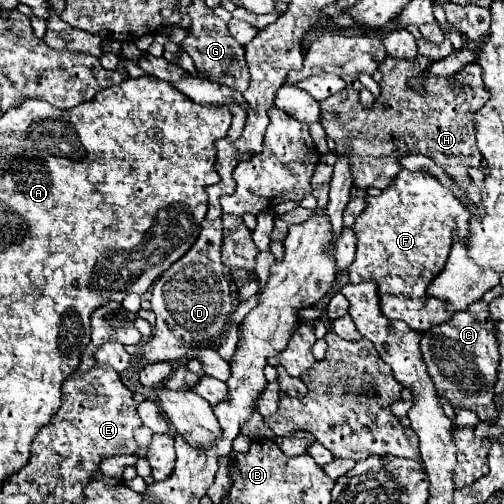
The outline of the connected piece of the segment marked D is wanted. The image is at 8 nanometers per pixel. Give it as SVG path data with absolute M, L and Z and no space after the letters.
M232 104L230 112L236 112L232 116L232 126L228 130L228 136L216 142L216 164L214 170L220 176L220 182L206 188L208 194L208 214L204 218L204 224L200 226L200 236L190 248L188 254L184 254L168 272L160 276L156 286L152 288L152 312L156 314L154 334L146 342L146 346L140 346L136 368L142 370L146 364L158 362L158 360L180 360L186 358L188 352L202 344L204 340L212 340L214 336L222 334L226 330L228 318L232 314L232 290L230 280L226 276L226 268L220 260L220 248L222 248L222 208L220 208L220 196L230 196L236 190L236 182L232 178L232 172L238 162L248 160L250 154L240 154L232 146L232 140L236 140L244 128L246 122L246 104Z

